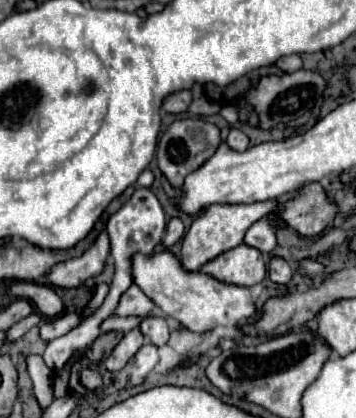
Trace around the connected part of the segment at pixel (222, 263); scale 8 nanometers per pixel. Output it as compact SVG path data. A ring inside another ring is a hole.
M245 243L225 251L223 255L217 255L215 259L207 261L201 267L203 273L233 285L255 285L261 283L265 277L265 261L261 251L255 251L255 247L247 247Z

